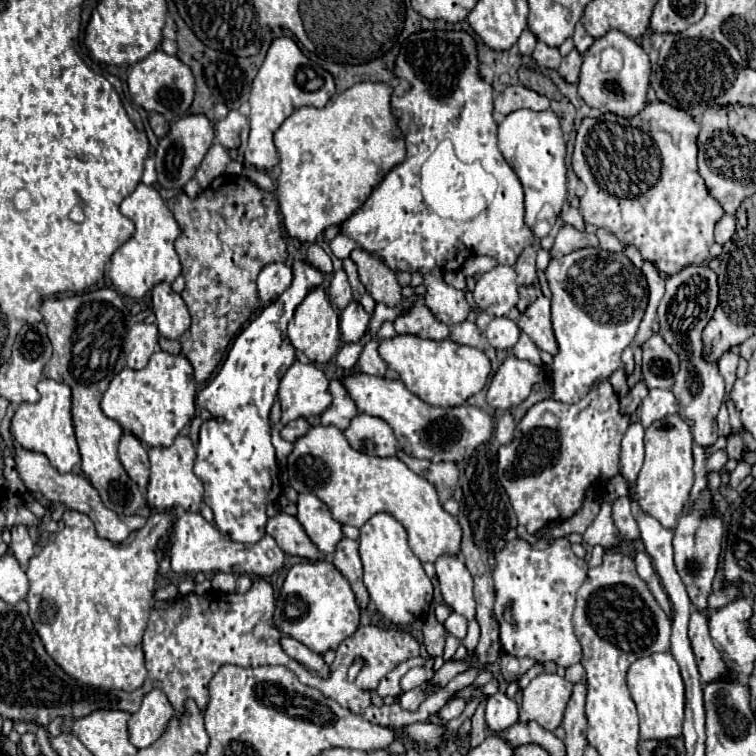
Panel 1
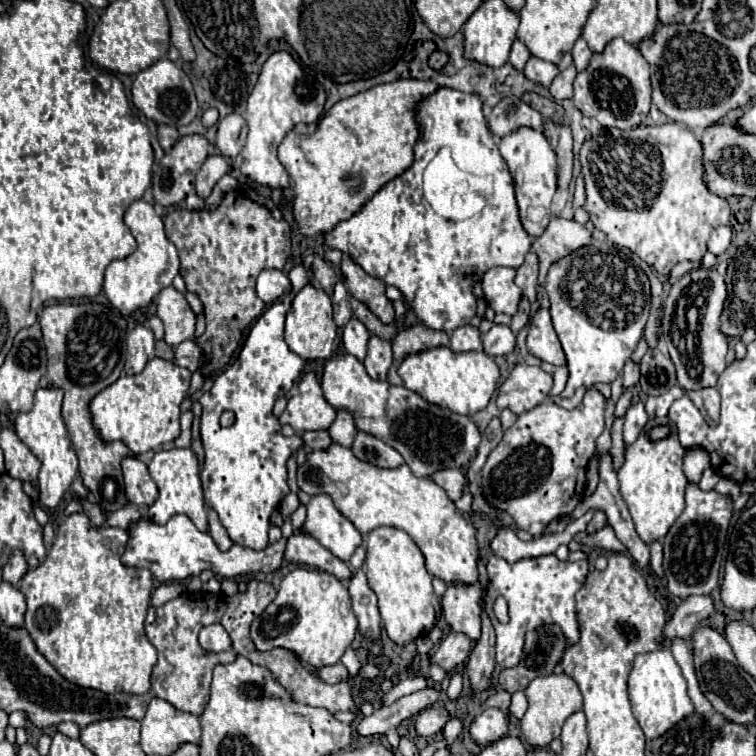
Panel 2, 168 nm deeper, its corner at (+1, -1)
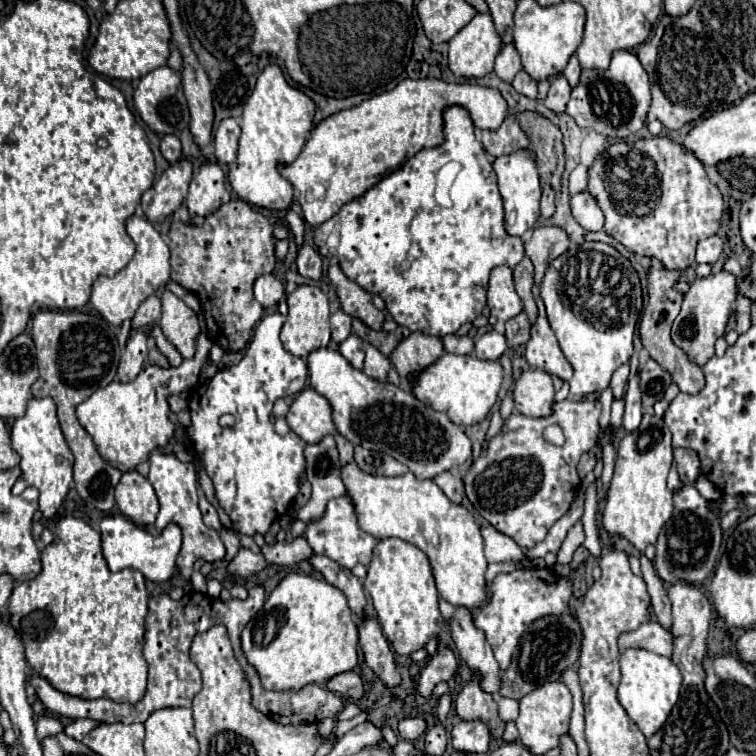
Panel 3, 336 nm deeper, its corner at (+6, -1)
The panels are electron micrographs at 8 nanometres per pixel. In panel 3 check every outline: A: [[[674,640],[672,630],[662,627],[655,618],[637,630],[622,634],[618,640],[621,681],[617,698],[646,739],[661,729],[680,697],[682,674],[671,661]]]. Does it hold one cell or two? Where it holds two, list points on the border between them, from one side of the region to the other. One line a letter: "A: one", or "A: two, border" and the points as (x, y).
A: two, border (621, 653), (629, 647), (641, 647), (670, 657)

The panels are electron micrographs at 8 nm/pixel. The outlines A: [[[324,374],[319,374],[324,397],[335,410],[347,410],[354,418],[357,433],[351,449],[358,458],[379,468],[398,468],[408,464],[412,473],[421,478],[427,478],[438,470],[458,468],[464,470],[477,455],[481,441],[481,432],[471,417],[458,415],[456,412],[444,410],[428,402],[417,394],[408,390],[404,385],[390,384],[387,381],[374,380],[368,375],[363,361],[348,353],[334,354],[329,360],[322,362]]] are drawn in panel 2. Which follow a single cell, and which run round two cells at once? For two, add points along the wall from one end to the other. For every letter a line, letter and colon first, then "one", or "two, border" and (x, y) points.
A: two, border (357, 431), (360, 430), (381, 439), (401, 456), (404, 463)

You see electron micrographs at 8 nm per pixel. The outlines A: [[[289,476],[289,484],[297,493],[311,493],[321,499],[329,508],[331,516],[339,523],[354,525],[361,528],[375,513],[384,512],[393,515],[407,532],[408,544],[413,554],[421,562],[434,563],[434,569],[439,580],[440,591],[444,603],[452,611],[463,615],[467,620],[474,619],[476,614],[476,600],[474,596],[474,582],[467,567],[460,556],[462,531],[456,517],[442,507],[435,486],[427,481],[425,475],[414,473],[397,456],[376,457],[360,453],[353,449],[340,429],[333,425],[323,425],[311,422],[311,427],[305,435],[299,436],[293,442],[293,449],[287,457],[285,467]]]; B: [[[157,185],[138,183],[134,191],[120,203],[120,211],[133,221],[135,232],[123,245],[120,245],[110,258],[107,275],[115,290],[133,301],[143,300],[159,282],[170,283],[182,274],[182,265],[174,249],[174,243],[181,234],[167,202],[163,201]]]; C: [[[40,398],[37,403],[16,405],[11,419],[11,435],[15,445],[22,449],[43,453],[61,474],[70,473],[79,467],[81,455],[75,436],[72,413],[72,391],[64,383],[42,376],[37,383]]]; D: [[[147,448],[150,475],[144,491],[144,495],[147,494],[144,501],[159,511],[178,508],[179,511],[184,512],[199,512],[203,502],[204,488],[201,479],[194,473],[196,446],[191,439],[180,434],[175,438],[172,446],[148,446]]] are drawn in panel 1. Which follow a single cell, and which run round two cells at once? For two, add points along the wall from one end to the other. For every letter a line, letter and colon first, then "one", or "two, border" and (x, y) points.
A: two, border (458, 555), (445, 553), (433, 562)
B: one
C: one
D: one

